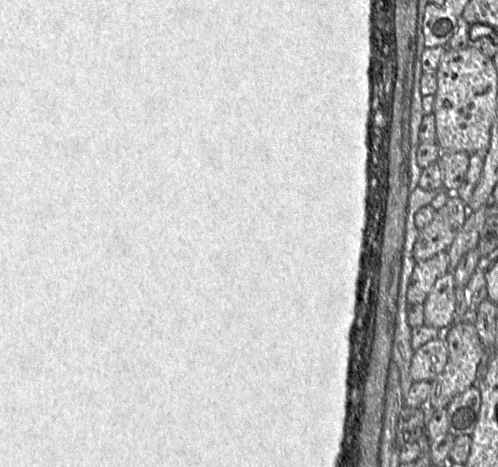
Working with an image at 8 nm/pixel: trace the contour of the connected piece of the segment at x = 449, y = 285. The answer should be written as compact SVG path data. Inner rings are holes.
M453 271L441 276L424 302L425 323L447 330L456 321L456 281Z

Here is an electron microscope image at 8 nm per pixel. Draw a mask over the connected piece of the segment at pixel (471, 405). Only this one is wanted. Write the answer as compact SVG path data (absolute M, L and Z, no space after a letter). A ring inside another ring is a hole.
M476 385L454 397L446 407L448 432L453 436L470 435L477 424L481 394Z

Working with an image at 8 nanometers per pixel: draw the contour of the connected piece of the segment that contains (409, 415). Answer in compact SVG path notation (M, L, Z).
M404 406L398 419L396 442L398 447L421 440L425 435L428 406Z

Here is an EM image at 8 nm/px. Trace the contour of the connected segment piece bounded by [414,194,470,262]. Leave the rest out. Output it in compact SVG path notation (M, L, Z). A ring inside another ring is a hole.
M451 194L445 205L436 210L431 222L419 231L414 246L416 262L447 251L469 213L468 205L458 196Z

